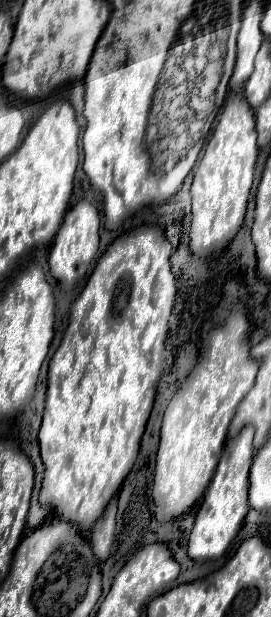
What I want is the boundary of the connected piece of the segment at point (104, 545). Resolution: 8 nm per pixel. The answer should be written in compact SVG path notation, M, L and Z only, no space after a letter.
M116 498L110 500L104 514L96 520L96 524L92 528L90 544L92 544L94 556L100 562L104 562L110 554L110 546L112 546L112 540L114 540L114 530L116 530Z

